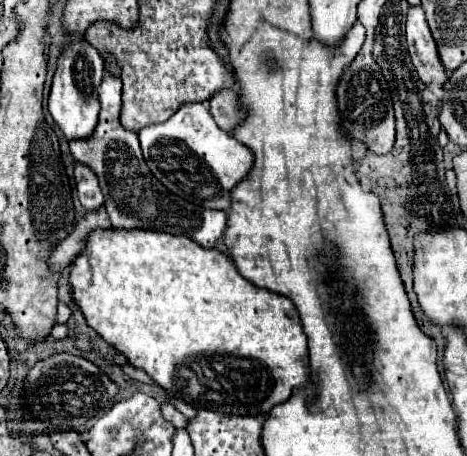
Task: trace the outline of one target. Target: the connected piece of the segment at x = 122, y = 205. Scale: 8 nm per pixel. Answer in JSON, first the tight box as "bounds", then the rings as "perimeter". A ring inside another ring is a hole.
{"bounds":[69,74,227,248],"perimeter":[[[105,74],[99,86],[99,122],[93,136],[87,142],[69,142],[71,154],[77,162],[93,168],[99,178],[101,192],[105,196],[105,210],[111,220],[111,226],[117,230],[155,230],[167,234],[183,234],[195,240],[203,248],[215,248],[217,240],[223,236],[227,226],[227,214],[221,210],[197,208],[195,204],[171,194],[165,186],[157,182],[157,178],[147,168],[137,134],[123,130],[119,122],[121,110],[121,80]]]}

